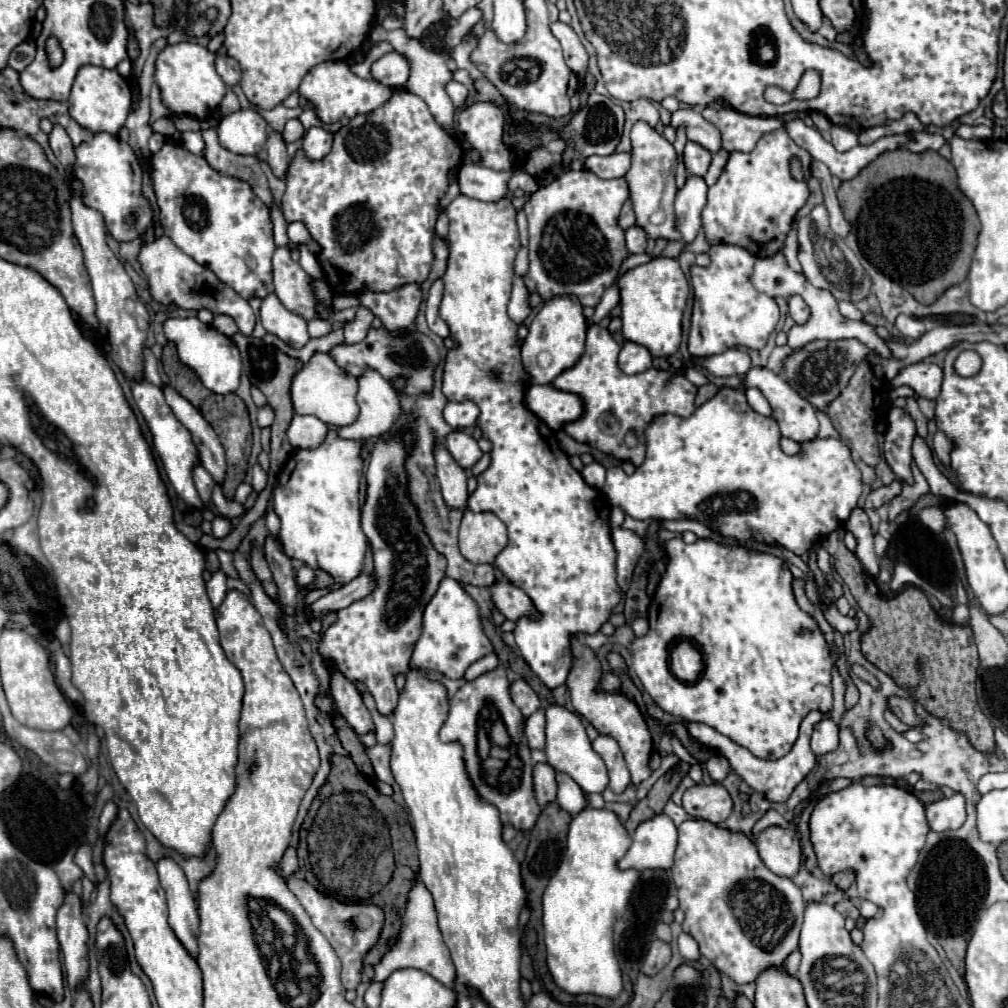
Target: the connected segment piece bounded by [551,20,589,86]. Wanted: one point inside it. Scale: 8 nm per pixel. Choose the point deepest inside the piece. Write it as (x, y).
(575, 56)

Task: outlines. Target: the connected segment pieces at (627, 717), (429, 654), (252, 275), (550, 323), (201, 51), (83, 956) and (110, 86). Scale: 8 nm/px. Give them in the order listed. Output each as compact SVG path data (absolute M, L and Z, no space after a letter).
M571 638L571 644L573 644L573 654L575 654L575 666L573 666L573 670L569 672L569 678L567 678L567 686L571 690L571 702L573 702L575 710L583 718L587 718L601 734L617 738L619 748L623 750L625 762L627 762L629 772L631 772L631 782L637 786L637 784L641 784L643 780L647 780L651 776L651 770L649 770L647 762L649 762L653 744L651 744L651 734L649 734L647 722L641 716L639 708L627 696L623 696L623 694L595 692L595 684L601 678L599 660L577 638Z
M443 578L437 592L429 600L423 612L423 632L413 648L411 662L417 668L441 672L451 680L463 678L465 670L479 658L493 652L493 644L483 632L479 620L479 608L471 600L471 596L463 590L463 586L451 578Z
M165 142L157 154L151 156L151 186L157 196L159 206L159 224L163 232L197 264L213 270L221 282L231 286L243 298L265 298L273 292L271 276L271 256L275 252L273 242L273 222L271 212L245 180L235 180L233 176L223 176L215 172L203 160L203 156L191 154L179 142Z
M553 296L551 300L547 300L533 318L529 334L521 348L523 366L531 374L531 384L549 384L563 370L571 368L583 354L585 330L587 320L583 316L583 306L579 304L577 296Z
M179 42L179 44L167 44L157 60L155 60L155 82L161 90L163 104L173 114L189 114L195 118L207 118L215 112L221 98L227 92L227 86L223 84L221 76L215 72L213 54L197 44L197 42Z
M69 890L65 902L57 912L57 936L65 956L65 968L69 986L77 988L87 976L87 928L83 922L83 910L79 896Z
M85 64L83 68L79 68L71 90L71 98L69 98L69 114L83 128L91 132L117 134L123 128L129 110L131 110L131 88L115 68L109 70L93 64Z

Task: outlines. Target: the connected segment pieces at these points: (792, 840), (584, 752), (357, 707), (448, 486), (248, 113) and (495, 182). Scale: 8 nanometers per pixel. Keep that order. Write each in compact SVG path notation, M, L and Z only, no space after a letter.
M767 828L757 838L759 854L765 866L783 878L793 878L801 868L801 848L795 830Z
M549 706L545 710L545 718L547 718L545 754L547 754L549 766L555 768L557 772L569 774L587 794L603 792L605 786L607 786L607 782L609 782L607 768L603 764L601 756L593 752L591 740L587 738L587 732L585 732L585 726L583 726L581 718L575 712L569 712L563 706Z
M335 666L329 670L329 684L331 684L331 694L333 694L333 700L335 700L335 708L347 720L347 724L359 736L373 730L371 716L369 716L359 692Z
M445 446L435 450L435 460L437 460L437 478L441 484L441 494L445 504L449 508L465 510L469 498L465 470L459 464L455 464Z
M237 110L219 122L219 142L235 154L257 154L267 140L267 122L255 110Z
M463 164L459 170L461 194L483 202L495 202L499 198L509 196L507 190L509 176L511 176L509 172L495 172L483 166Z

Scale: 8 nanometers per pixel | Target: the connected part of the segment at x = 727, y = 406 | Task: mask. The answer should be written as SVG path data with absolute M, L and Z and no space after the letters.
M723 386L717 390L717 394L707 400L703 406L699 406L689 418L681 418L681 416L671 416L671 414L663 414L663 416L655 416L655 420L647 426L647 458L643 462L643 466L639 466L635 470L633 476L627 474L619 466L613 466L607 470L607 480L603 484L603 492L607 492L607 498L613 506L619 506L625 510L625 514L629 516L645 516L651 520L679 520L679 518L691 518L691 520L699 520L703 524L707 524L709 528L717 530L719 534L727 536L727 538L737 538L737 540L749 540L755 538L759 542L779 542L785 548L793 550L795 554L803 556L811 542L819 540L821 536L827 536L829 532L833 532L835 528L839 528L851 514L851 510L857 506L857 500L861 496L863 490L863 482L861 482L861 472L855 466L853 458L851 458L851 450L847 448L845 442L829 438L829 440L815 440L815 442L807 442L801 444L801 454L797 456L787 456L781 446L781 432L779 432L779 424L775 424L775 418L767 418L767 416L759 416L745 398L745 392L739 388L729 388Z

